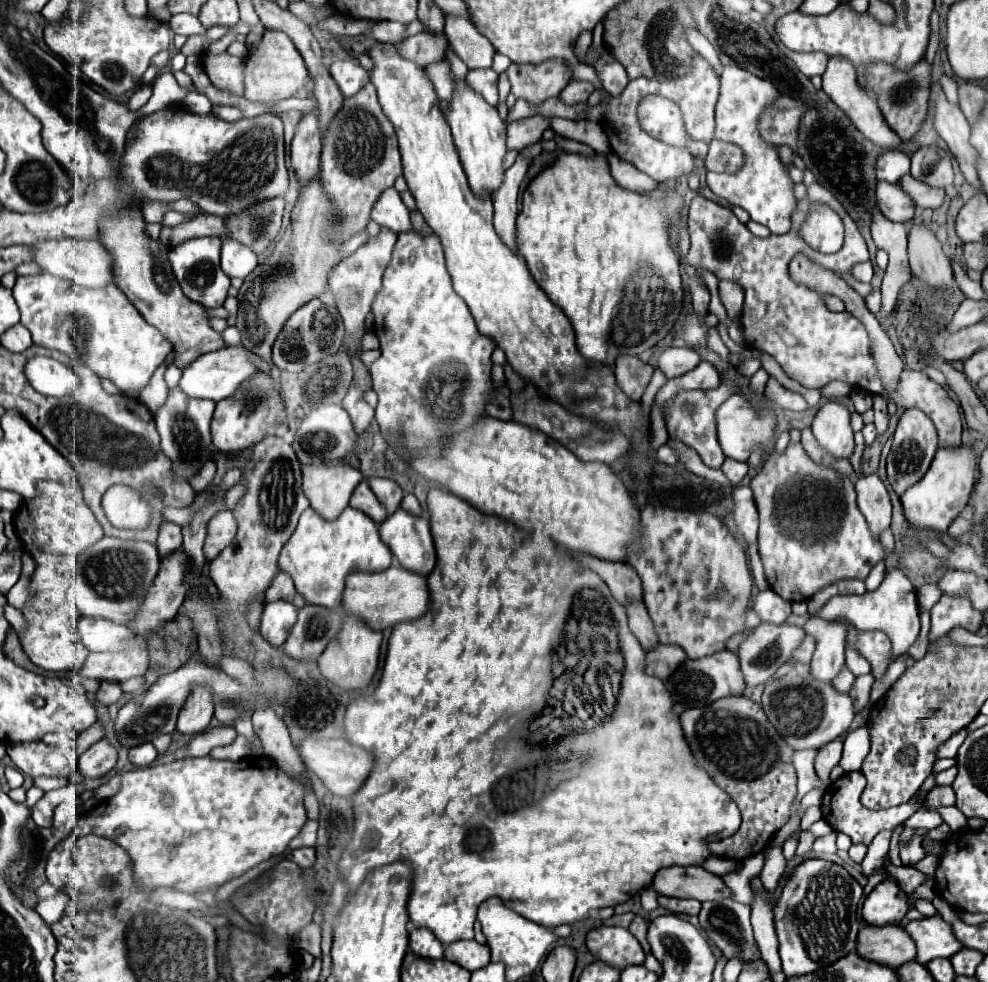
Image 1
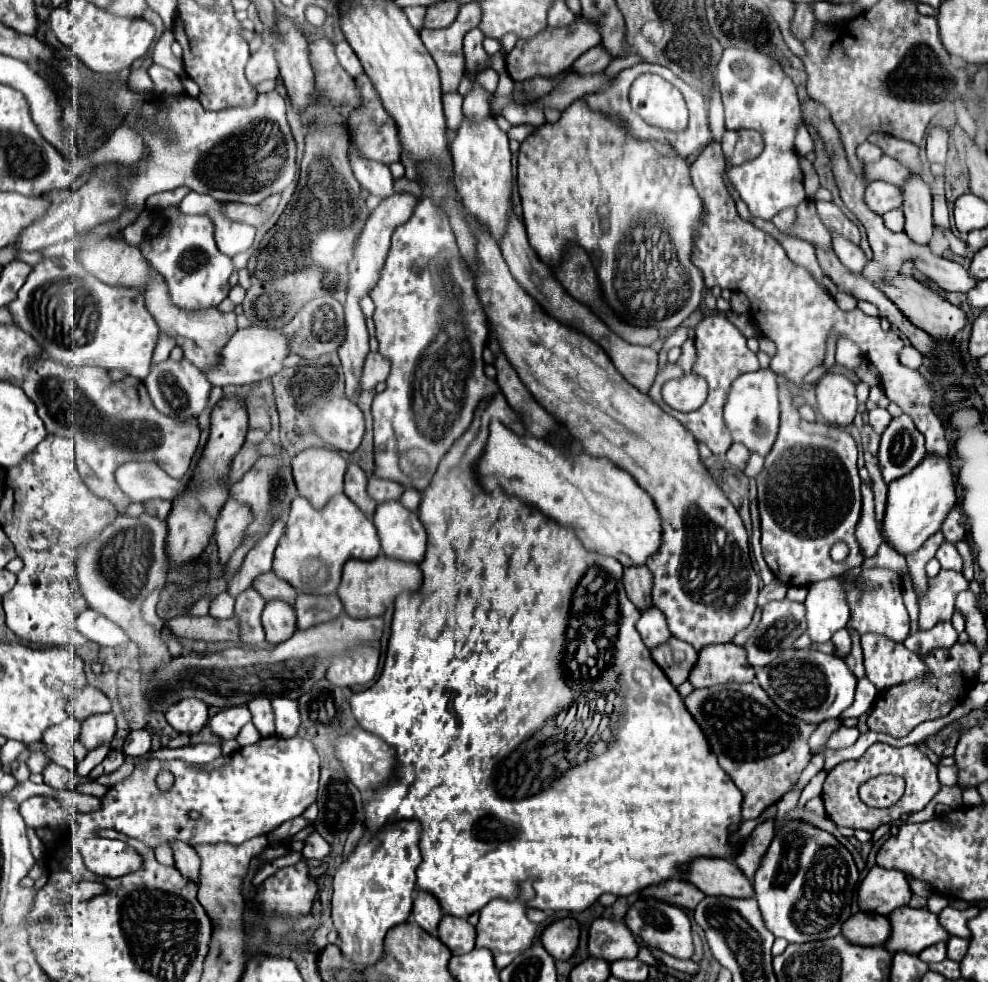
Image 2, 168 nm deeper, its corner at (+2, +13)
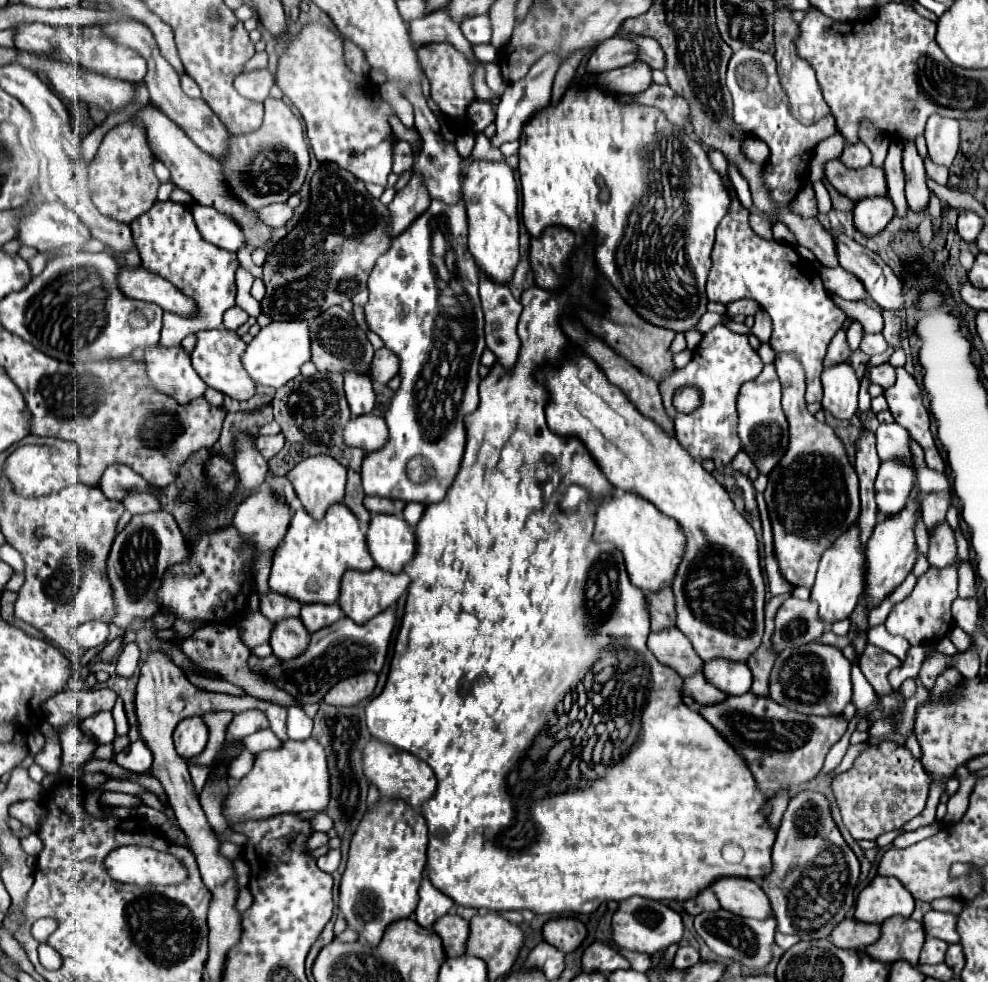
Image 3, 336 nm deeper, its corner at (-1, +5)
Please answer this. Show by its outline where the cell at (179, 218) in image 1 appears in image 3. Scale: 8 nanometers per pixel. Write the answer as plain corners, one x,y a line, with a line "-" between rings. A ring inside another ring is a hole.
203,205
193,207
193,217
195,217
197,229
205,241
209,241
221,249
229,249
229,251
247,247
243,231
231,217
219,213
211,207
203,207

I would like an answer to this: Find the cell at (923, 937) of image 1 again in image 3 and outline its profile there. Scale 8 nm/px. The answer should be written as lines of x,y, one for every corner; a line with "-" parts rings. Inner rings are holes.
889,917
881,923
881,937
875,945
867,945
867,953
875,957
875,961
883,961
885,965
905,959
911,965
917,965
919,951
925,943
925,931
919,921

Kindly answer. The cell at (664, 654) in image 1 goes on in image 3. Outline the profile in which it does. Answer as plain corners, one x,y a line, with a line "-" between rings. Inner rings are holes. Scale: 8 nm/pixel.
701,671
695,673
693,677
683,679
683,695
691,695
699,707
715,705
715,701
723,701
723,697
727,697
727,693
707,683

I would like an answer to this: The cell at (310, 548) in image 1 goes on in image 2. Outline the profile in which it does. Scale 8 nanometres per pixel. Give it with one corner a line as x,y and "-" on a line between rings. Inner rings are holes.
336,495
326,507
314,509
308,499
296,497
292,511
274,553
272,571
302,593
328,595
336,593
342,565
348,559
370,561
380,553
380,537
374,523
352,505
346,495

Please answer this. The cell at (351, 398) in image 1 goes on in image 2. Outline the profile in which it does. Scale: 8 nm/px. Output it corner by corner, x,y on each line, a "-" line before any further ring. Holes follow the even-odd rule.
368,353
364,367
362,367
358,393
374,389
380,381
384,381
388,377
388,373
390,373
390,363
380,353

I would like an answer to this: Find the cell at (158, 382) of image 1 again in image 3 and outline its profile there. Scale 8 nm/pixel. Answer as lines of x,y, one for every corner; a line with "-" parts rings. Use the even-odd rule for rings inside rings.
155,201
155,205
143,213
141,217
137,217
135,221
129,223
131,227
131,233
133,233
133,241
135,241
135,247
141,255
141,261
143,261
143,267
167,281
171,281
177,289
181,289
185,295
193,297
197,301
197,307
199,307
199,315
197,317
191,317
191,319
185,319
185,317
177,317
173,313
165,313
163,317
163,331
161,331
161,345
165,347
171,347
171,345
179,345
181,339
189,333
197,333
197,331
203,331
203,329
215,329
215,327
221,327
221,317
227,309
235,307
235,271
239,267
239,261
237,261
237,255
231,253
231,251
225,251
225,249
219,249
211,243
207,243
197,227
195,227
195,219
191,215
191,209
187,205
181,205
181,203
175,203
175,201

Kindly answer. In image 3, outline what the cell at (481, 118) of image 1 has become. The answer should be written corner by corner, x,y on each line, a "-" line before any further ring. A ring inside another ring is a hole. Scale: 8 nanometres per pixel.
473,161
467,165
467,179
463,183
463,195
465,195
465,207
469,217
469,251
481,267
483,273
491,277
491,281
499,281
499,285
509,285
515,267
519,263
519,215
517,215
517,183
513,177
513,171
507,167
507,163
493,163
493,161

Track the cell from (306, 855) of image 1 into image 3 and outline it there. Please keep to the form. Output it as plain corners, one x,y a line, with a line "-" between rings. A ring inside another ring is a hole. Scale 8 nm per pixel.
331,849
327,855
323,855
323,857
317,859
317,865
319,865
321,871
333,873
339,867
339,861
341,861
341,851
339,849

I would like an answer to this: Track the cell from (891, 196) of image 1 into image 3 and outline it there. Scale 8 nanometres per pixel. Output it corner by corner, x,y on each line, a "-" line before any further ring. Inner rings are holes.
867,197
855,205
853,211
853,225
855,229
865,235
877,235
885,229
885,225
893,219
895,207
887,197

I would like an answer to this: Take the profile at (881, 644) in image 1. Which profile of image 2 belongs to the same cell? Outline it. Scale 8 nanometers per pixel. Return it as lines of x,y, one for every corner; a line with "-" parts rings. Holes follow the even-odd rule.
866,633
862,639
866,677
878,691
890,689
902,681
910,681
924,675
924,663
902,643
896,643
878,633

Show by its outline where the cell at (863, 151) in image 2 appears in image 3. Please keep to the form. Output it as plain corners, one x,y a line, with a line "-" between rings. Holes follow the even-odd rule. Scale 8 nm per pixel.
863,143
845,145
845,149
841,153
841,161
851,169
861,169
861,167
871,165
871,153

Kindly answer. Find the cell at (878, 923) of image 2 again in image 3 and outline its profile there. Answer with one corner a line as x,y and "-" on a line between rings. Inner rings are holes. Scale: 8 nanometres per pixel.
843,919
833,933
831,943
839,949
863,949
879,939
879,925
861,923
857,919

